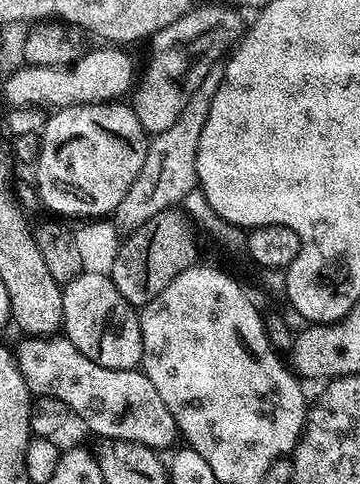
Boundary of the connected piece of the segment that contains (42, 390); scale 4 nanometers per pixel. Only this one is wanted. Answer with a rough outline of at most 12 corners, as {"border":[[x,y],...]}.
{"border":[[66,336],[22,338],[35,397],[102,439],[164,451],[173,411],[138,368],[93,363]]}

